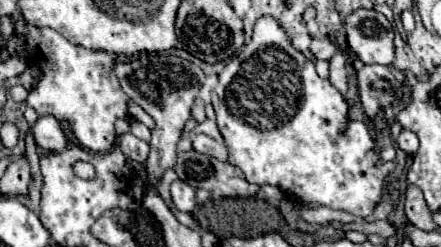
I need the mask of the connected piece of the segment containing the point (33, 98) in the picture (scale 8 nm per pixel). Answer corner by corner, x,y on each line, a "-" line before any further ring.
26,20
18,22
16,32
26,36
28,64
38,66
42,72
42,78
30,90
26,104
40,116
52,114
58,120
66,120
80,146
92,152
108,152
108,148
116,142
114,122
116,118
128,118
130,100
112,72
116,58
108,52
92,52
70,44
64,36
50,28
32,28

